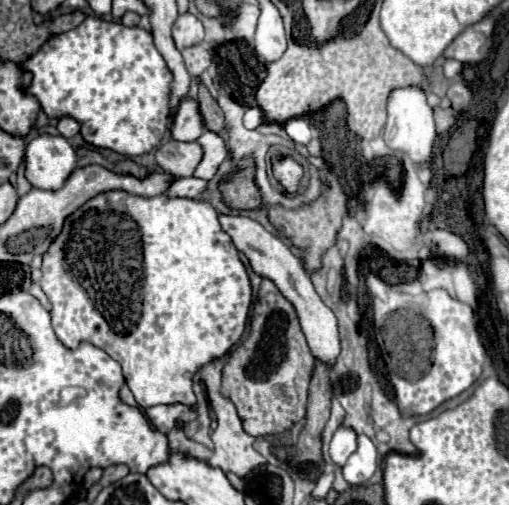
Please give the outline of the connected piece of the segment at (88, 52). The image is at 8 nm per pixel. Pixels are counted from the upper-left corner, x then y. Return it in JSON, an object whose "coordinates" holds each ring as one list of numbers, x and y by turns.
{"coordinates":[[90,16,80,26,52,36,20,66,34,74,28,92,40,100,44,112,50,118,62,118,66,114,76,118,82,126,84,140,98,148,110,148,122,156,140,156,152,152,170,128,168,102,172,74,156,50,152,34,142,28,128,28,122,22,106,22,104,18]]}

